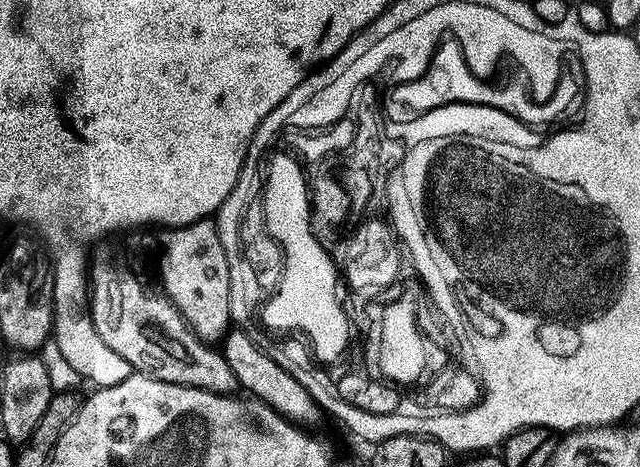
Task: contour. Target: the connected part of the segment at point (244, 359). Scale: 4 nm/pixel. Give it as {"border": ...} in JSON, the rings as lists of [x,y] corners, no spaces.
{"border":[[[235,329],[226,335],[224,339],[224,353],[228,364],[232,364],[232,372],[236,372],[236,380],[243,391],[249,392],[260,402],[266,402],[276,412],[280,412],[290,422],[303,428],[314,428],[321,418],[324,418],[323,411],[314,403],[314,398],[272,356],[262,351],[260,346],[254,343],[242,330]]]}

